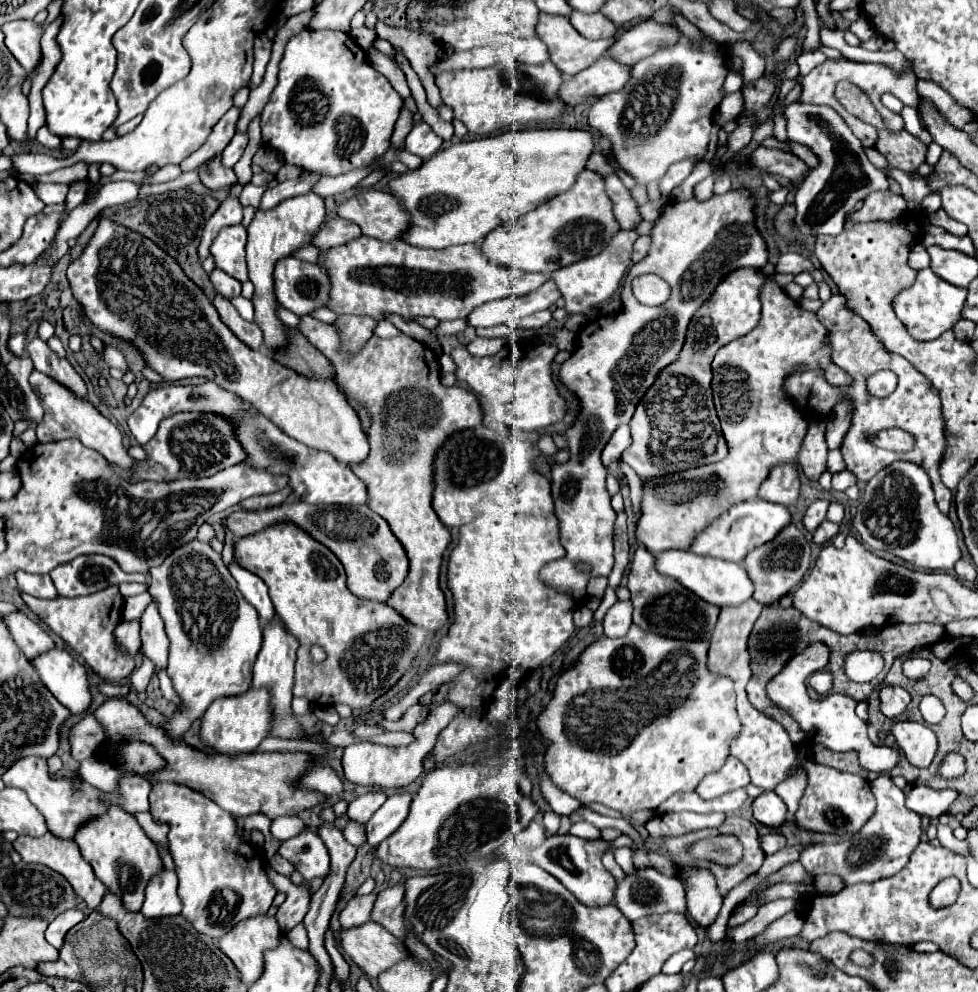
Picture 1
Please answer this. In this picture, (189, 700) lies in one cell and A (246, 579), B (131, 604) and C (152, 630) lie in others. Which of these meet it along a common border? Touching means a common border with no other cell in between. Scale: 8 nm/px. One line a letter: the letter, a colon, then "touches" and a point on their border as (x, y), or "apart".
A: touches (243, 597)
B: touches (149, 595)
C: touches (164, 632)

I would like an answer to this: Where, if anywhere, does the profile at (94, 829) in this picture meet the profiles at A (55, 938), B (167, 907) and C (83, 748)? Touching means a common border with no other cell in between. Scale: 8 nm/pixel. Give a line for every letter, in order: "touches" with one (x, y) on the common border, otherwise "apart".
A: apart
B: touches (147, 886)
C: apart

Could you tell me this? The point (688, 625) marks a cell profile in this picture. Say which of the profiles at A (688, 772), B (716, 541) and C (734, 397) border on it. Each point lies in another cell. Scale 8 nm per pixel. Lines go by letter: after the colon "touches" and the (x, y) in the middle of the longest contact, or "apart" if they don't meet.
A: touches (667, 636)
B: apart
C: touches (646, 548)

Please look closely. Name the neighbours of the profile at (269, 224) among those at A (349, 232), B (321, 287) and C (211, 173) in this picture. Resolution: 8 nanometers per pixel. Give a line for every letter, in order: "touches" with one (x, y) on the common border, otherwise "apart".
A: touches (316, 231)
B: touches (272, 277)
C: apart

